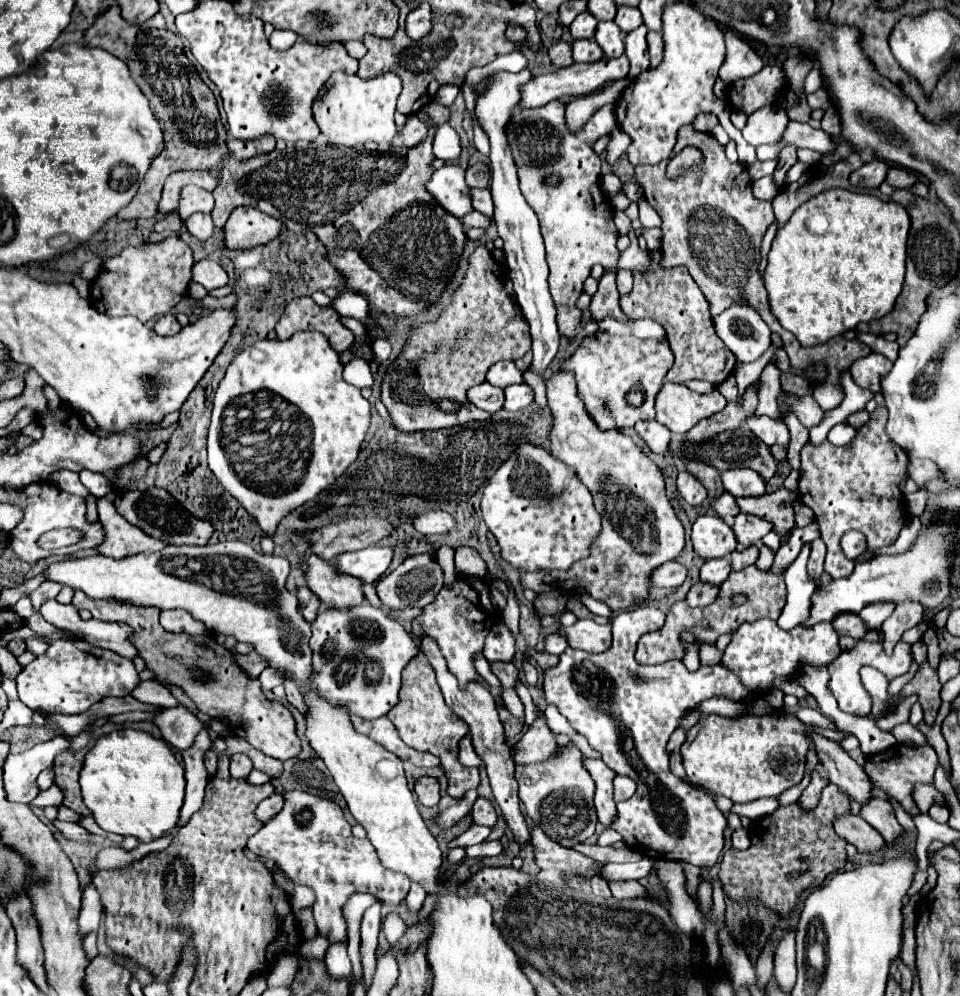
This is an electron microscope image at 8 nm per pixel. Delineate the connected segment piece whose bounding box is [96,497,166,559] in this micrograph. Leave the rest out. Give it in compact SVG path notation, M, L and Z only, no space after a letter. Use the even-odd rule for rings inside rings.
M100 497L98 501L98 517L106 533L106 541L102 541L102 545L96 549L102 555L122 559L126 555L162 551L166 547L164 541L148 537L146 533L142 533L142 529L130 525L124 517L118 517L116 507L106 497Z

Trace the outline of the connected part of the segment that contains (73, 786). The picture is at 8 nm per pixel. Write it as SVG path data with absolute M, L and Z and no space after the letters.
M90 741L84 749L72 753L72 751L62 751L56 759L54 759L54 773L56 773L56 779L54 783L62 789L64 793L64 801L62 805L74 809L76 813L80 813L82 817L88 817L90 815L90 809L86 809L86 805L82 803L82 795L80 795L80 785L78 785L78 775L80 775L80 769L82 769L82 761L84 761L84 755L88 753L90 749Z

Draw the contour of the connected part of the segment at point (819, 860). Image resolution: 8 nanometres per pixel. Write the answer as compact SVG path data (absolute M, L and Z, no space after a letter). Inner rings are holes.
M828 783L816 809L806 811L800 803L778 807L774 813L752 821L750 847L746 851L730 849L720 861L718 877L730 899L750 897L762 901L768 909L786 917L796 907L804 889L820 887L826 875L846 863L846 841L832 827L832 819L850 813L850 799L836 785Z

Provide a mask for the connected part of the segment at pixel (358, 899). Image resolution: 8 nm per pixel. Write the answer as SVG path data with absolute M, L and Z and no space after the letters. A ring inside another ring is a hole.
M354 893L350 897L350 903L346 903L346 921L348 921L348 956L352 964L352 973L355 980L358 980L363 973L360 957L360 921L364 911L376 903L374 895L364 895L364 893Z

